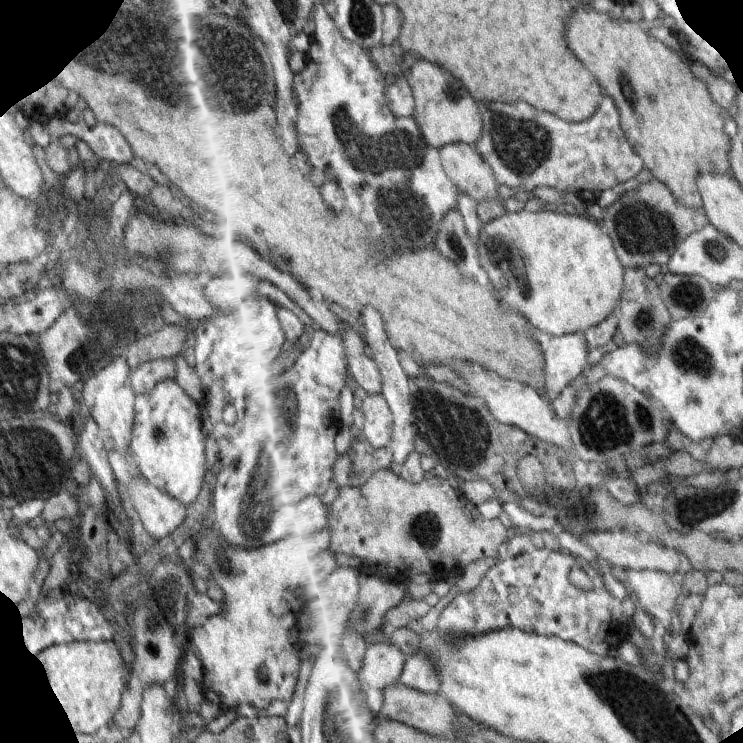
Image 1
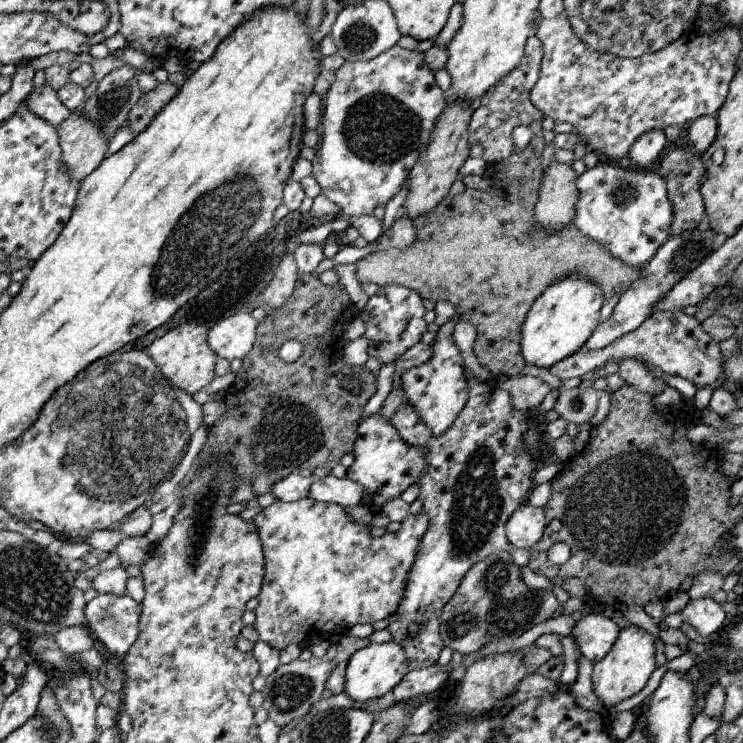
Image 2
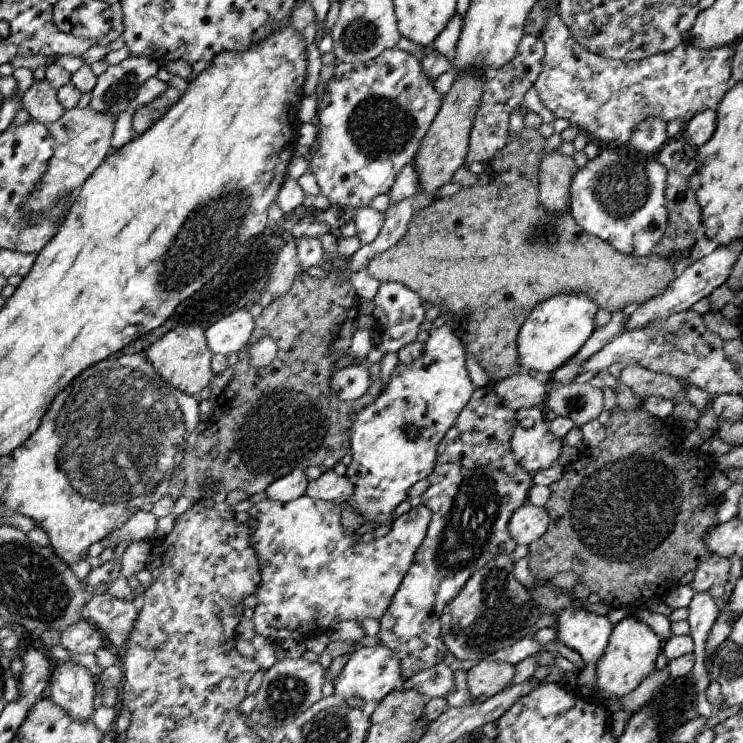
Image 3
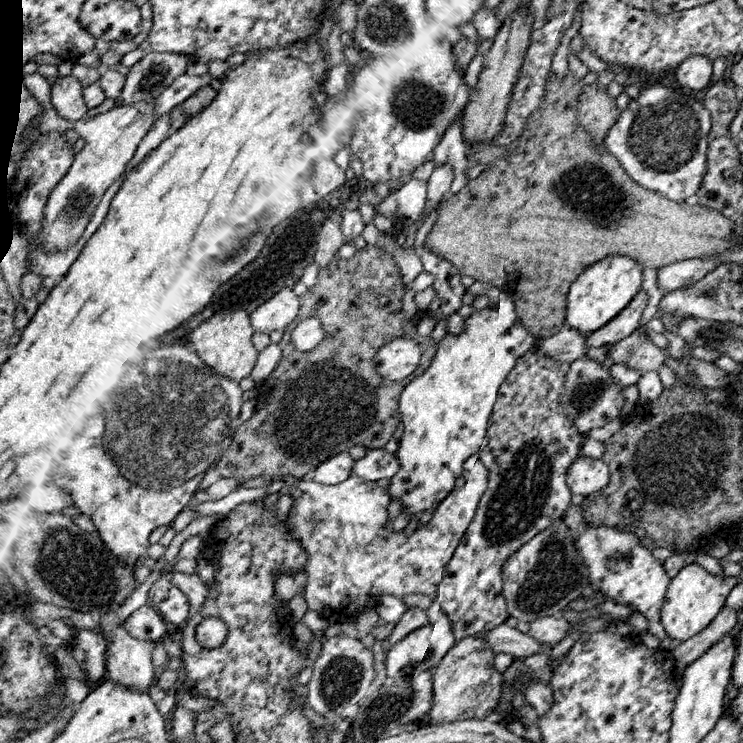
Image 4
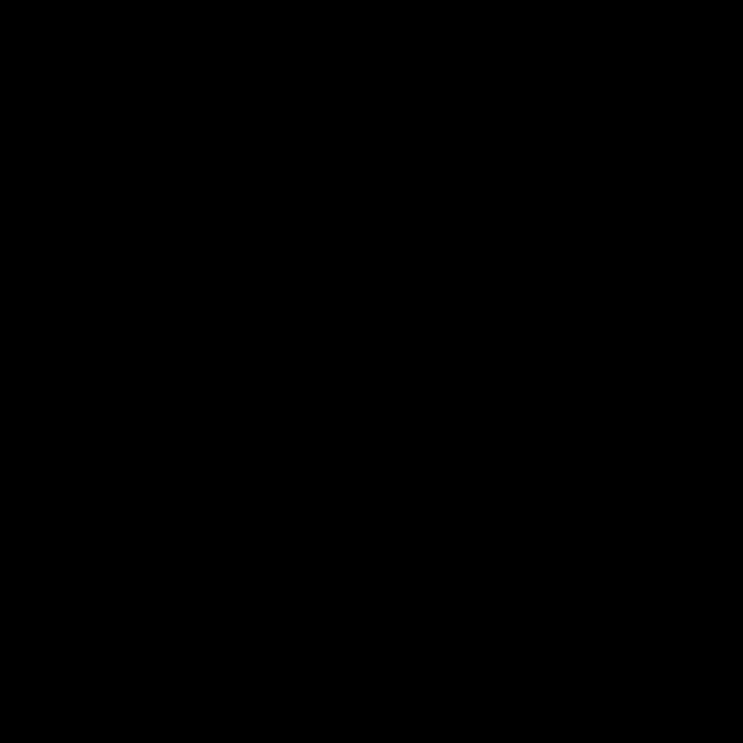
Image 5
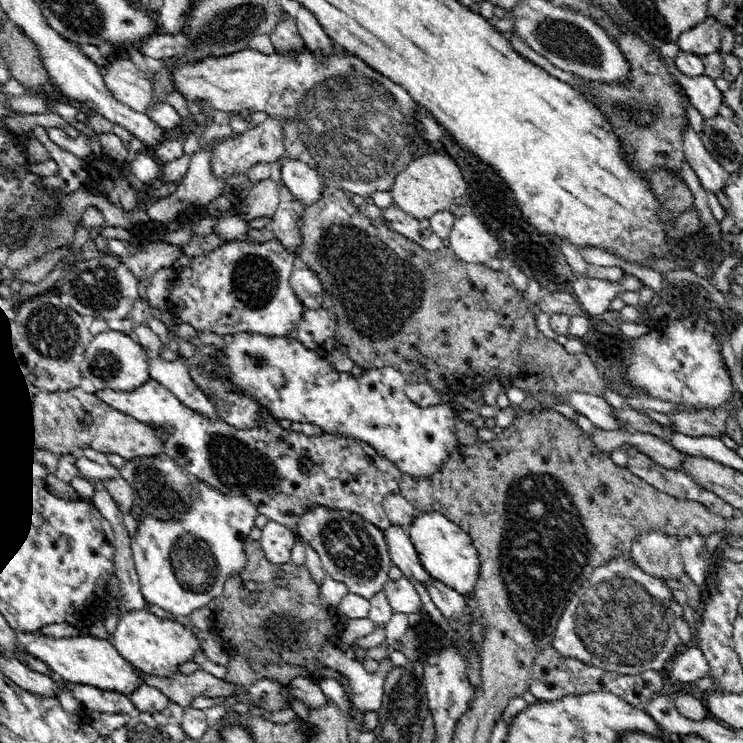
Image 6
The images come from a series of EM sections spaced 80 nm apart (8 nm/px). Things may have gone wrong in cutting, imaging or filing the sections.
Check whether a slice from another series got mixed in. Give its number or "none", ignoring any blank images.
1

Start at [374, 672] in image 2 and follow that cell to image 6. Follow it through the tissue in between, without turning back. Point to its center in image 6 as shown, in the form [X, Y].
[114, 361]

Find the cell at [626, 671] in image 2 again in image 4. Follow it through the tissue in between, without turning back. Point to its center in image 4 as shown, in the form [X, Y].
[694, 597]

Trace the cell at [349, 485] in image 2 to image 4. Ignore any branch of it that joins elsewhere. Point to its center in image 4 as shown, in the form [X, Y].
[377, 464]

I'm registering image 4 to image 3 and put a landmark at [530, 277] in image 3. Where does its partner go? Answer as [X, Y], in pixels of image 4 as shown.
[579, 231]

